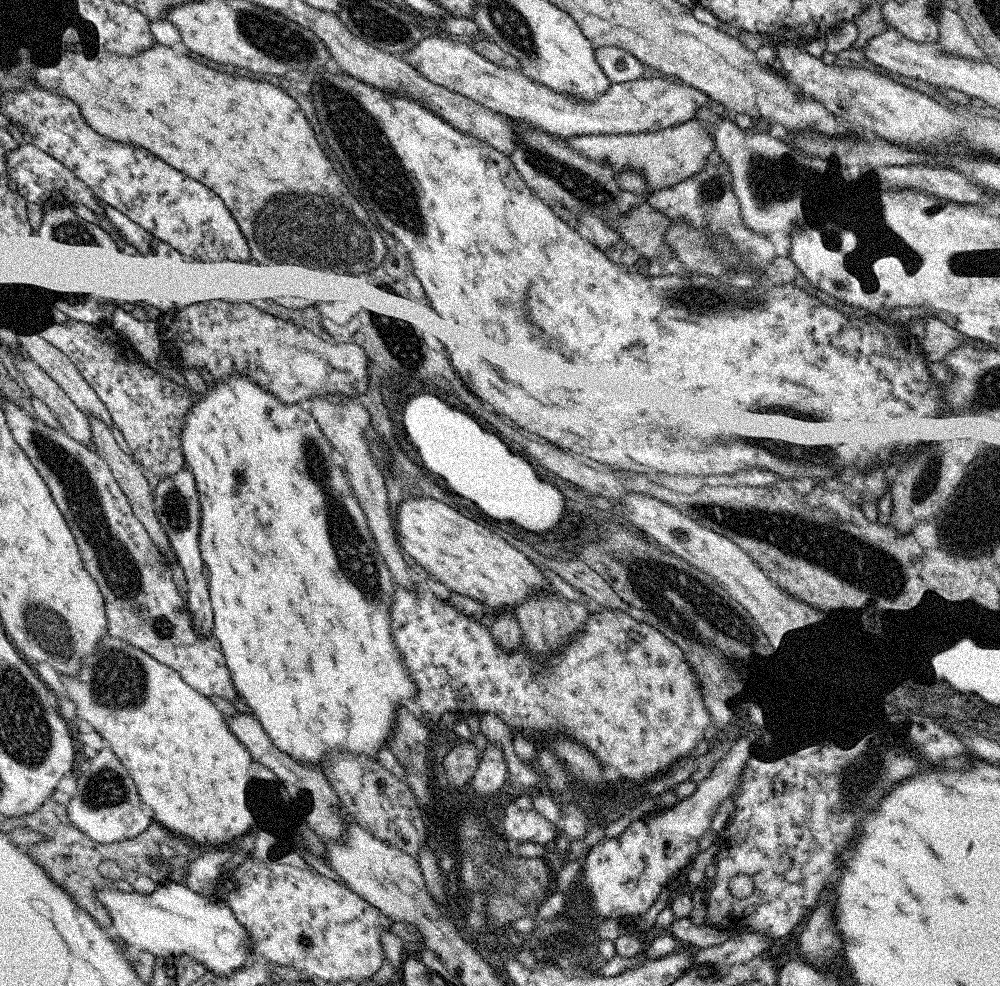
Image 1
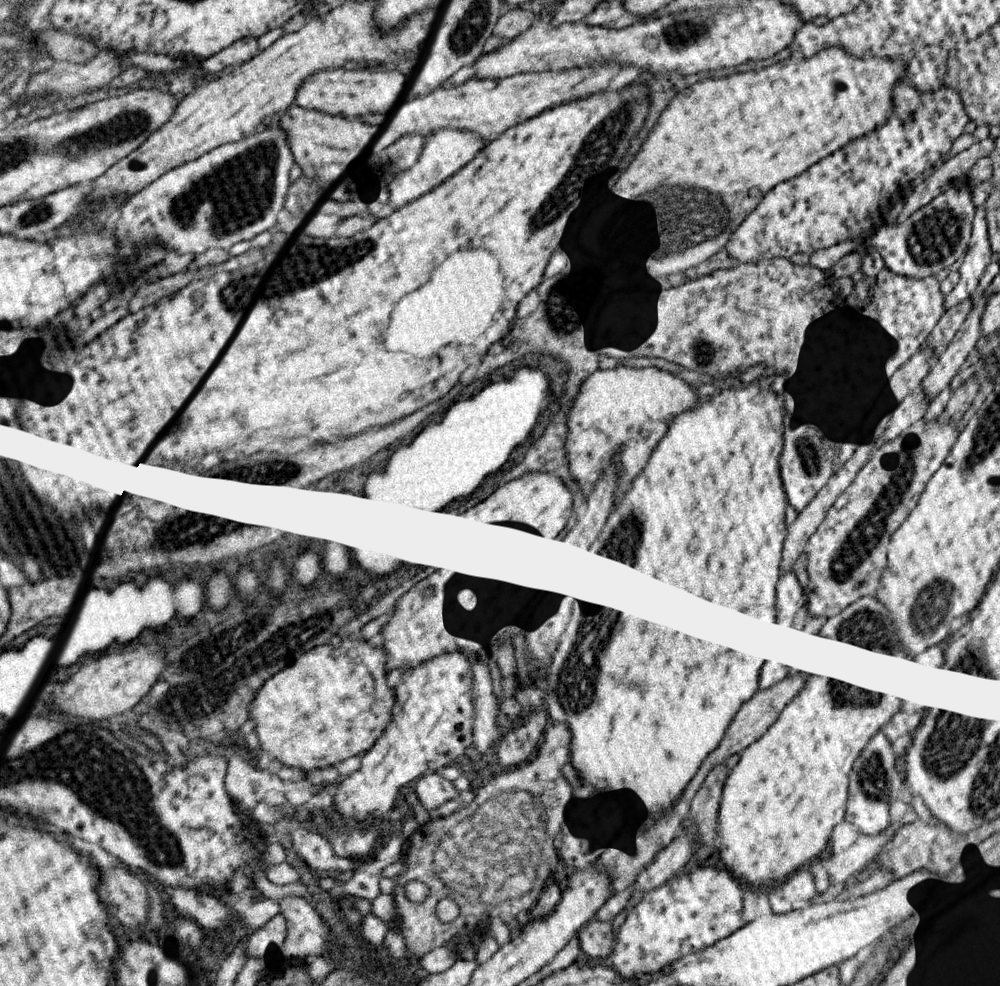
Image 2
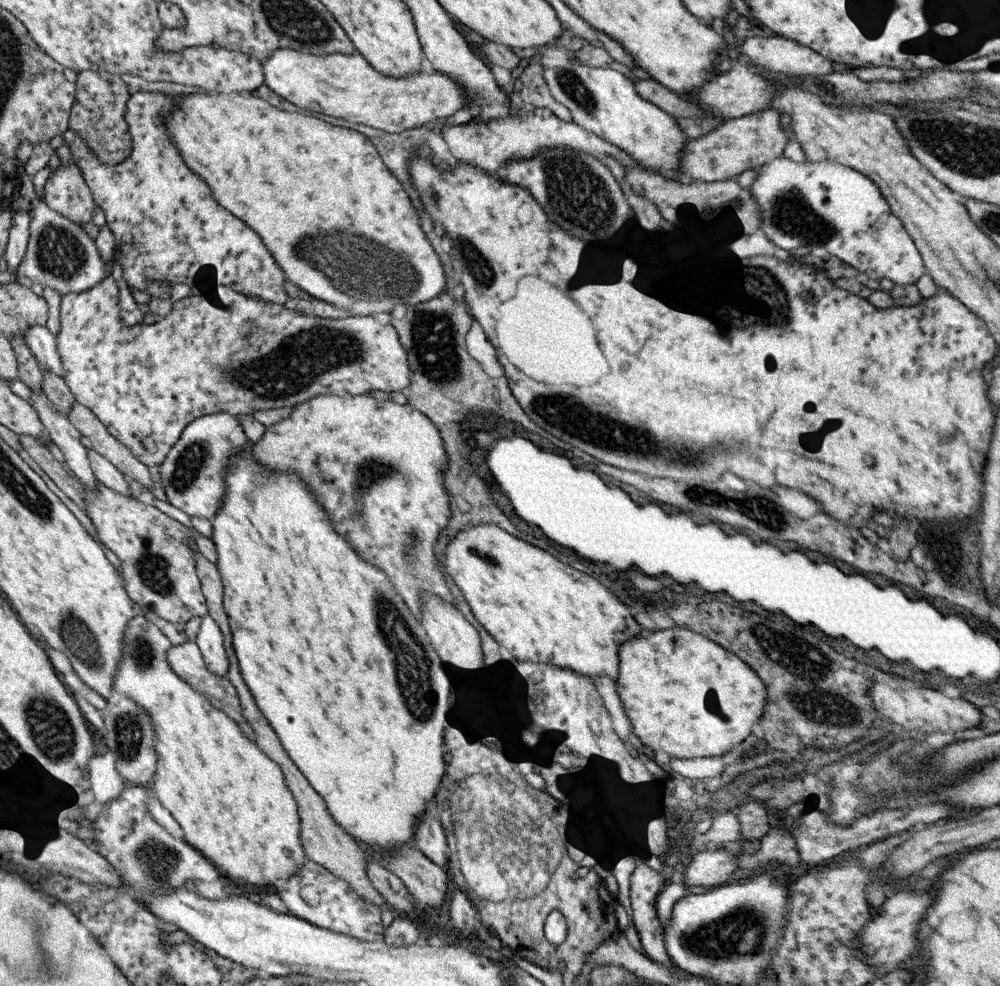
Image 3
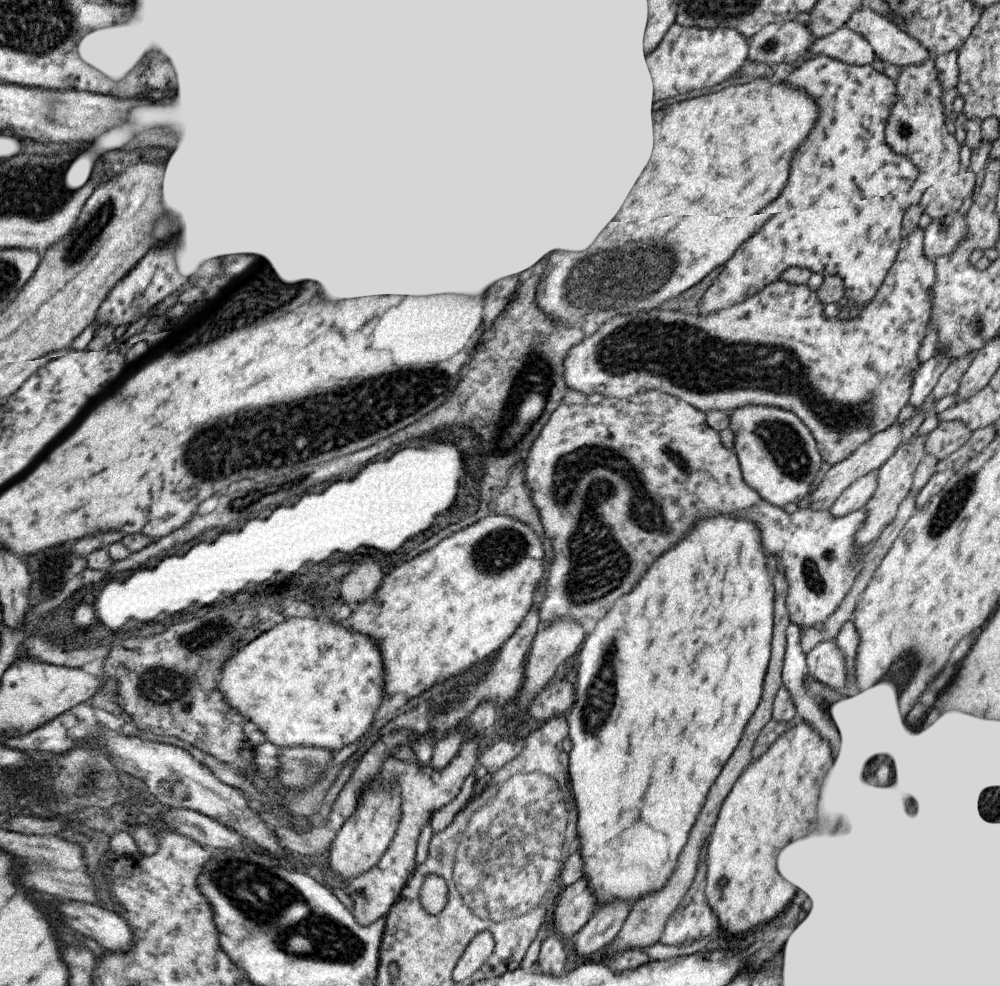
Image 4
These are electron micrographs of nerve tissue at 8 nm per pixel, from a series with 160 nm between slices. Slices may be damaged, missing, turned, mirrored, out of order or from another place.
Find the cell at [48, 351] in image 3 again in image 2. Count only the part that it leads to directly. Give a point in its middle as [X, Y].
[979, 254]

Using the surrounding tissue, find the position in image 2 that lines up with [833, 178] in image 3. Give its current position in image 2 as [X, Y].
[197, 178]

